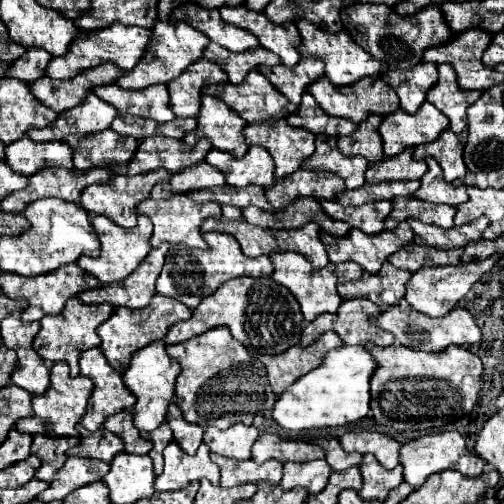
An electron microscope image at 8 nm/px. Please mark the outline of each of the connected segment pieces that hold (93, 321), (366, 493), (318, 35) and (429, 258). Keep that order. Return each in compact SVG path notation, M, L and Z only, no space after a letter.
M78 297L68 299L68 303L64 305L64 311L60 311L60 315L46 315L40 321L40 333L34 337L32 347L38 351L38 355L46 361L66 361L72 369L72 377L80 375L80 353L84 353L90 347L98 347L100 345L100 337L96 333L98 325L104 323L110 315L112 315L112 305L110 303L100 303L100 305L86 305L80 303Z
M364 455L362 463L360 463L360 471L364 477L364 487L360 489L360 497L366 501L384 501L388 497L388 491L398 487L404 479L402 479L402 467L394 467L392 471L384 469L376 457L372 455Z
M298 21L298 31L300 31L300 37L302 37L302 45L300 45L300 53L302 55L312 55L312 57L318 57L324 61L324 69L326 69L326 77L330 79L332 85L336 87L346 87L346 85L352 85L364 77L372 77L372 79L378 79L386 67L382 69L382 63L372 57L368 51L364 51L362 47L358 47L358 43L346 33L346 31L340 31L340 33L326 33L322 29L318 29L314 23L310 21Z
M410 243L400 251L396 251L388 261L394 267L416 273L420 267L426 267L426 265L458 265L460 255L462 255L462 249L440 251L436 247L420 247L416 243Z

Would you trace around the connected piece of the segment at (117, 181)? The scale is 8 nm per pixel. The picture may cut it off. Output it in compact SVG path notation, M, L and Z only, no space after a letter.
M158 169L154 173L146 175L136 175L136 177L124 177L116 175L110 185L90 185L82 191L82 207L94 215L104 215L112 219L120 227L134 227L136 225L136 203L144 201L150 197L150 191L156 183L164 183L170 179L170 173L164 169Z

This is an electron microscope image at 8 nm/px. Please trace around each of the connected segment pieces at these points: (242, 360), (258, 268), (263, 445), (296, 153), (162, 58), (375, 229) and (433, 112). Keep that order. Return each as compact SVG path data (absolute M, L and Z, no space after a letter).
M214 327L186 343L168 345L166 353L182 367L176 379L174 403L182 409L188 423L228 429L234 423L244 423L246 417L270 413L278 399L268 383L262 361L254 361L248 349L232 339L228 327Z
M206 233L204 241L208 243L208 249L190 249L186 245L172 245L170 253L166 255L166 263L162 269L162 275L158 279L158 293L172 297L190 309L198 307L200 301L208 295L212 295L224 281L234 277L268 277L272 275L274 267L272 261L266 255L260 255L256 259L246 257L240 251L240 245L236 239L228 233Z
M262 433L252 447L252 459L256 463L264 463L268 459L276 459L280 463L314 461L314 459L324 459L324 451L314 443L290 441L290 439L282 439L280 435Z
M284 119L280 121L264 121L264 123L250 123L244 129L244 137L248 145L262 145L275 163L275 177L292 175L298 171L314 153L314 139L316 135L304 128L290 127Z
M156 21L152 27L152 45L148 46L144 57L136 65L136 69L126 71L124 77L118 79L118 85L124 89L138 91L138 89L144 89L154 83L170 83L196 59L202 57L202 51L206 45L208 43L206 43L204 35L200 35L200 31L196 31L194 27L188 27L188 23L160 23L160 21Z
M320 201L326 215L336 221L344 221L356 229L362 229L368 235L384 231L384 219L392 211L390 201L366 203L364 207L342 207L338 201Z
M422 103L422 107L410 115L406 111L396 111L384 117L380 125L380 135L384 139L384 153L388 157L400 151L424 143L432 143L440 133L450 129L450 121L432 103Z

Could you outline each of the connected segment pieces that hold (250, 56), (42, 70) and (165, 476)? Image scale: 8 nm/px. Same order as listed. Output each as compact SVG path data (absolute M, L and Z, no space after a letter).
M210 43L204 51L204 57L212 63L222 65L222 69L228 73L230 83L242 83L244 75L248 71L256 69L258 65L264 65L264 51L244 51L244 53L232 53L224 51L224 47Z
M28 49L20 59L16 59L10 69L6 71L6 77L20 79L24 83L32 83L46 75L46 67L50 63L52 55L44 49Z
M176 443L164 449L164 473L156 477L156 491L178 491L192 481L208 479L210 483L220 481L220 469L210 459L210 449L200 445L196 455L186 455Z

